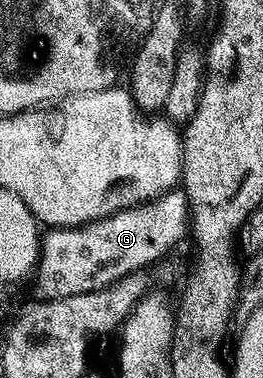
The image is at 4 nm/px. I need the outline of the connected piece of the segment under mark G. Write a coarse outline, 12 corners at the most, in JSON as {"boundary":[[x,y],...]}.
{"boundary":[[181,189],[42,236],[38,298],[100,291],[189,235]]}

